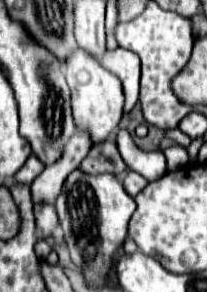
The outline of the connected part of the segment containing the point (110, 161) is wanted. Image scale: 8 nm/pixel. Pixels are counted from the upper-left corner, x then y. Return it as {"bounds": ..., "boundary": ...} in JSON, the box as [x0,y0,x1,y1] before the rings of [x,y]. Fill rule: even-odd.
{"bounds":[78,139,126,175],"boundary":[[[108,139],[104,143],[92,147],[78,169],[92,173],[92,175],[102,175],[102,173],[120,175],[122,171],[126,171],[126,163],[122,161],[122,157],[118,153],[116,143],[112,139]]]}

